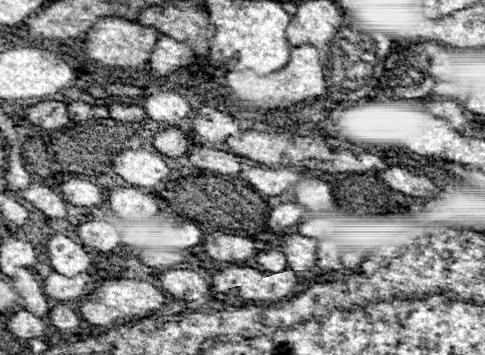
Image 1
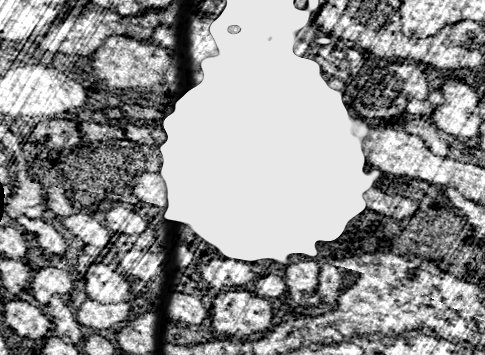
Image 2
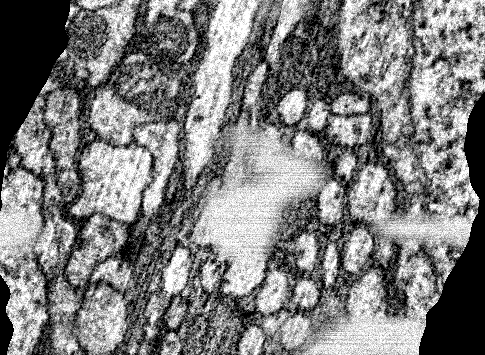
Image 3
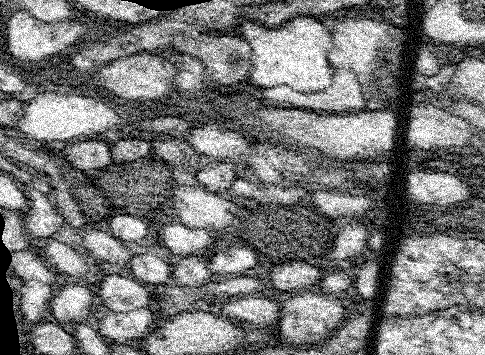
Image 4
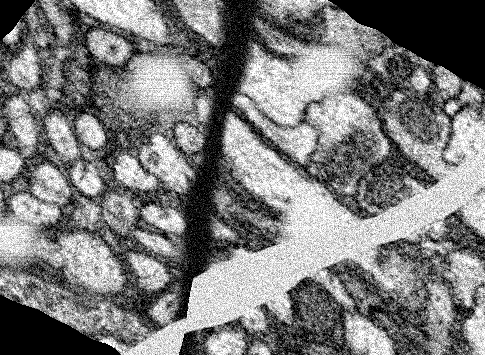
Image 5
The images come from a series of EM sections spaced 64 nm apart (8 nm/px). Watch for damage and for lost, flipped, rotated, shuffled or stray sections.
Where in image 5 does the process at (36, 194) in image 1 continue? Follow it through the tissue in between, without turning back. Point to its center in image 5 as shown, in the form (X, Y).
(62, 137)

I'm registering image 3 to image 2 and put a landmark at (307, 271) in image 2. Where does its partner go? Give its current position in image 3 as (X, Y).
(334, 127)

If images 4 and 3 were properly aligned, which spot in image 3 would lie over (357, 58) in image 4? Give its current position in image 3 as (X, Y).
(130, 118)

